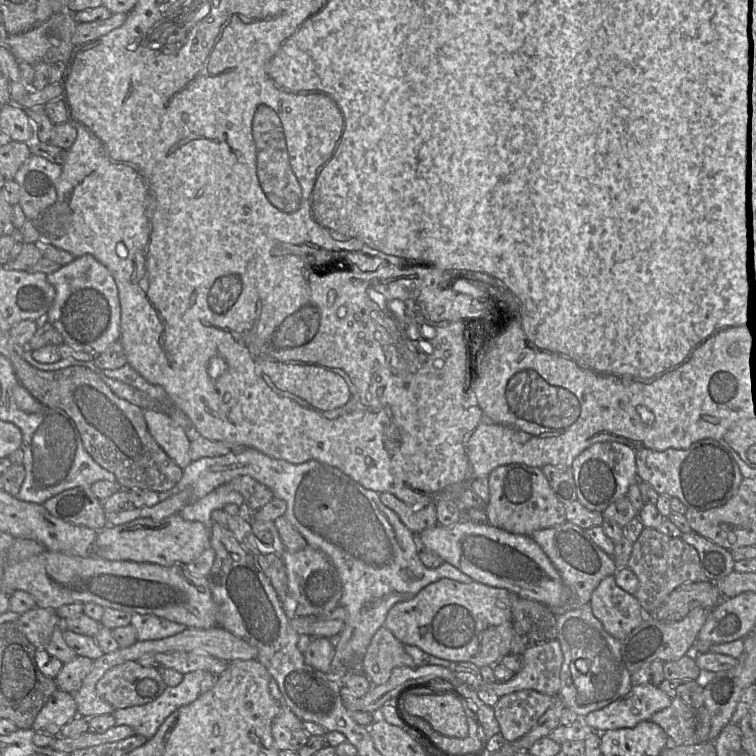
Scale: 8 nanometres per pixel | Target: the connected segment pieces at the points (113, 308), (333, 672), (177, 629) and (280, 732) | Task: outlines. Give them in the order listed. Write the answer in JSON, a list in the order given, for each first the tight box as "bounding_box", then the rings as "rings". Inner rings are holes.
[{"bounding_box":[44,254,121,358],"rings":[[[90,254],[75,258],[71,263],[47,275],[47,280],[55,289],[55,298],[44,320],[62,335],[65,344],[95,358],[120,339],[121,307],[118,288],[109,270],[97,259]]]},{"bounding_box":[158,448,473,682],"rings":[[[247,448],[238,453],[229,453],[217,457],[205,457],[192,461],[183,469],[181,480],[170,490],[158,493],[160,501],[189,490],[190,504],[214,491],[217,487],[229,483],[239,476],[250,476],[267,486],[274,497],[286,503],[284,516],[304,537],[307,544],[321,551],[333,564],[341,583],[340,605],[346,611],[343,630],[334,639],[334,654],[329,670],[329,678],[341,682],[350,671],[360,671],[360,662],[374,634],[385,622],[390,608],[413,598],[422,588],[442,578],[471,583],[473,580],[447,562],[437,568],[427,568],[419,558],[418,539],[379,498],[379,492],[368,490],[339,469],[316,460],[294,464],[270,457],[262,452]]]},{"bounding_box":[130,614,187,641],"rings":[[[132,614],[130,625],[137,631],[137,641],[160,640],[184,631],[187,627],[155,615]]]},{"bounding_box":[271,702,309,752],"rings":[[[284,702],[279,704],[279,713],[271,725],[275,746],[279,751],[297,752],[307,743],[309,735],[302,727],[303,721],[291,712]]]}]

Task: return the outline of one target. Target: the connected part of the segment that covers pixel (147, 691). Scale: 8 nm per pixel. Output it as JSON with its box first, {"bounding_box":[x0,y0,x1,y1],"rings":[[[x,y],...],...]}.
{"bounding_box":[96,661,166,710],"rings":[[[127,661],[103,675],[96,684],[96,693],[116,710],[150,703],[166,688],[158,669]]]}

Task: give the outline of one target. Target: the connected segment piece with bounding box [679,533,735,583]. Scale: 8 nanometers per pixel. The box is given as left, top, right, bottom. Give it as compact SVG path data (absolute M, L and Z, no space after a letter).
M682 533L679 538L697 551L707 581L716 583L733 571L735 561L730 550L695 533Z

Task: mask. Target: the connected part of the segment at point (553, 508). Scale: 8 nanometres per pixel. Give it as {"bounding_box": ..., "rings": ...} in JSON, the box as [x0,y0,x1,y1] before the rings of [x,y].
{"bounding_box":[485,464,566,536],"rings":[[[507,464],[495,468],[487,477],[490,498],[485,505],[488,524],[512,534],[531,536],[535,531],[551,528],[566,522],[565,505],[560,503],[552,491],[542,470],[525,464]]]}

